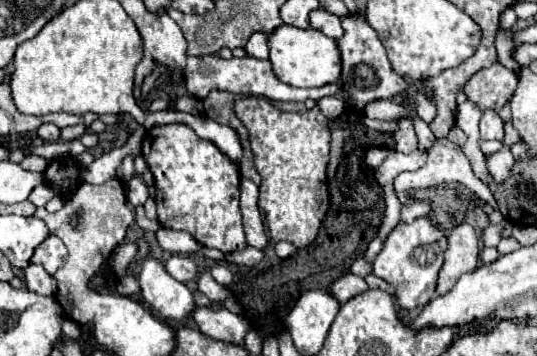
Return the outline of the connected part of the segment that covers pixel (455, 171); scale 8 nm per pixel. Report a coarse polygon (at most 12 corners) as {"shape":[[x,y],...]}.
{"shape":[[435,140],[417,172],[401,172],[395,192],[403,206],[411,190],[441,184],[469,188],[481,200],[495,198],[471,170],[463,150]]}

